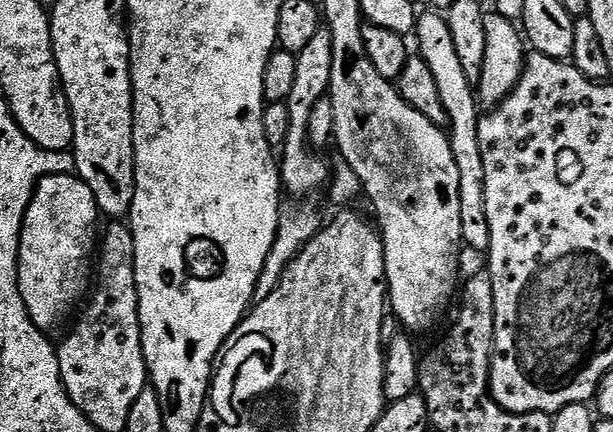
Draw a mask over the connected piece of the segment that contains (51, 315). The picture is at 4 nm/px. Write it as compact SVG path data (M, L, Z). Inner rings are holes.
M77 174L46 176L36 186L32 202L24 214L20 246L18 247L18 289L20 298L42 332L53 333L53 328L73 310L82 295L87 295L92 284L92 261L96 256L96 245L100 240L100 213L98 203L88 186Z

